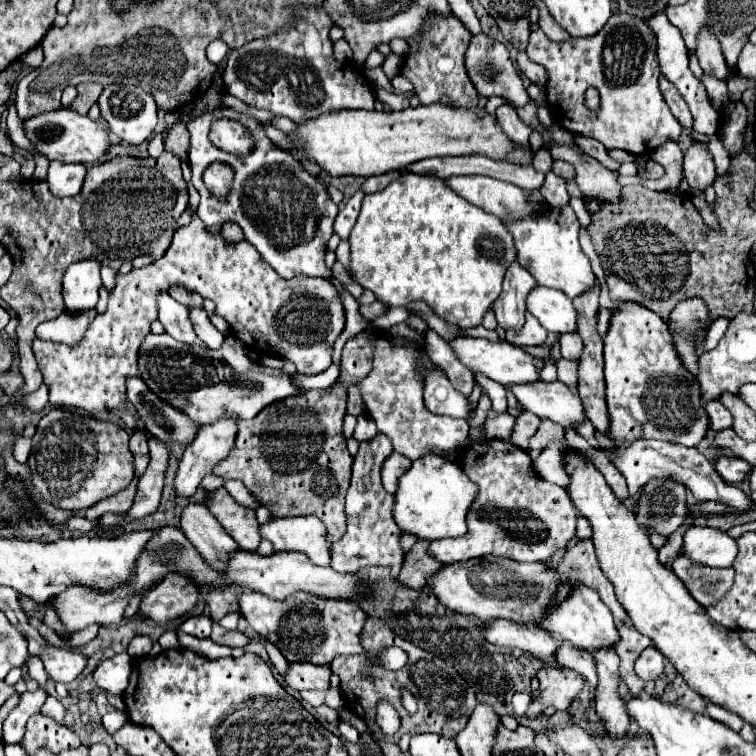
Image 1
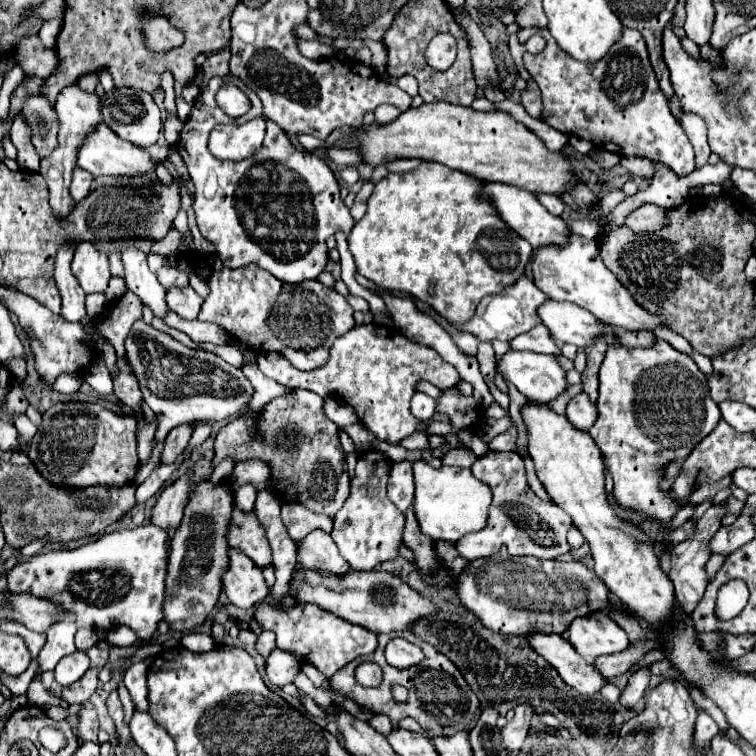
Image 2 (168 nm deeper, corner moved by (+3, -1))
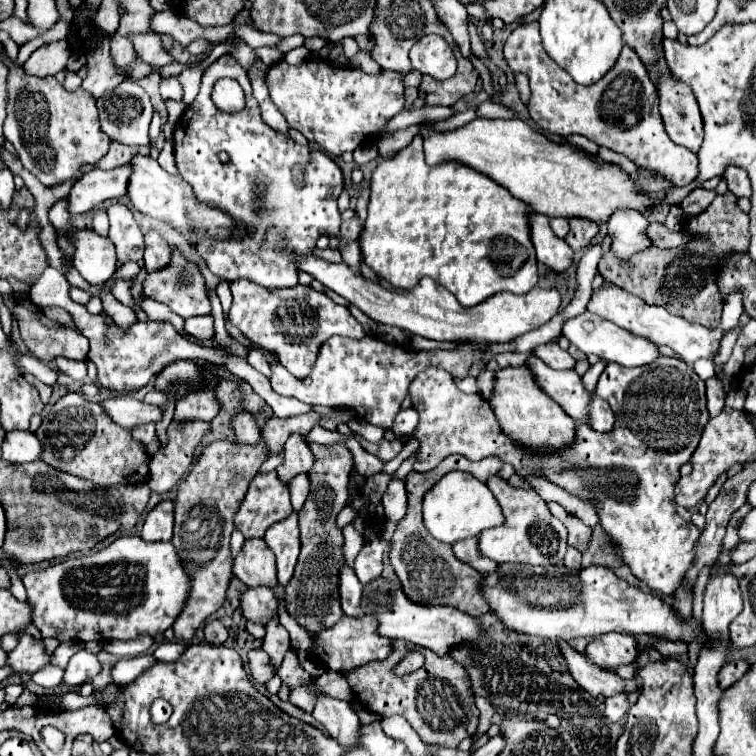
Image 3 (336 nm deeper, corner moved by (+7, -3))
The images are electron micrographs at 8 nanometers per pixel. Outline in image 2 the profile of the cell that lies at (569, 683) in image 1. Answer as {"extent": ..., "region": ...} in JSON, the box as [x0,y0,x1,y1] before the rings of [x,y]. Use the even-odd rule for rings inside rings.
{"extent":[501,704,535,752],"region":[[[519,704],[515,708],[513,720],[507,722],[507,726],[501,730],[503,734],[503,748],[509,752],[519,752],[529,730],[531,730],[531,718],[535,716],[535,708],[531,704]]]}

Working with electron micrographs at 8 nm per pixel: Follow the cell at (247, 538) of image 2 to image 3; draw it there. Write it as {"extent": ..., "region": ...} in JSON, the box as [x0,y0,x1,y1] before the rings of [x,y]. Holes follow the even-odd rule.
{"extent":[233,540,277,588],"region":[[[245,540],[243,550],[235,558],[233,566],[235,576],[247,586],[267,586],[277,588],[277,566],[275,566],[275,554],[263,540]]]}

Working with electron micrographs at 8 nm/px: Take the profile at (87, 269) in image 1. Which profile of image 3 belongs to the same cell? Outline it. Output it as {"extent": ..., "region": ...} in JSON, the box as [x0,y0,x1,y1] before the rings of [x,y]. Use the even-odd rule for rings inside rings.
{"extent":[69,230,117,284],"region":[[[73,230],[69,232],[73,244],[73,266],[91,284],[103,284],[117,268],[115,246],[107,236],[99,236],[95,230]]]}

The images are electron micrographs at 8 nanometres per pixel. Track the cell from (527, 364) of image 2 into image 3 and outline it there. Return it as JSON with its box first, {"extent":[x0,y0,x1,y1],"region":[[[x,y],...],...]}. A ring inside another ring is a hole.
{"extent":[527,356,591,424],"region":[[[531,356],[527,360],[541,388],[573,418],[589,424],[587,406],[591,402],[591,394],[585,390],[581,376],[575,370],[551,370],[539,358]]]}

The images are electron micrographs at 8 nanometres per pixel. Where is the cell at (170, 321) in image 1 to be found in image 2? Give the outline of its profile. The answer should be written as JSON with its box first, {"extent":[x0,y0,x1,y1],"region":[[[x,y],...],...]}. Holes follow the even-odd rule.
{"extent":[123,248,169,320],"region":[[[125,248],[123,250],[123,264],[125,264],[125,284],[129,290],[133,290],[147,308],[151,308],[153,316],[159,320],[165,320],[169,306],[165,302],[165,288],[161,288],[159,280],[151,270],[147,268],[145,252],[137,248]]]}

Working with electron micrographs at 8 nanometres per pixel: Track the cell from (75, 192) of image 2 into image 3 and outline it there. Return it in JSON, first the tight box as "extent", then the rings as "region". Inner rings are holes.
{"extent":[67,164,131,214],"region":[[[131,164],[115,170],[93,168],[81,180],[77,180],[67,196],[71,214],[83,214],[107,200],[119,200],[127,196],[127,186],[131,178]]]}

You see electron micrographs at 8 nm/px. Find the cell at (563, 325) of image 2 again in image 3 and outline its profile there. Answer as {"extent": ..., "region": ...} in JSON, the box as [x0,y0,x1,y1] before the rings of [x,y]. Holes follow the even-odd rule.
{"extent":[563,312,661,366],"region":[[[583,312],[577,318],[571,318],[563,324],[563,336],[569,338],[569,342],[573,346],[577,346],[581,352],[585,354],[597,354],[599,358],[605,358],[609,362],[617,362],[621,366],[649,366],[655,364],[657,358],[661,356],[659,346],[655,342],[651,342],[645,336],[637,336],[629,330],[623,330],[621,326],[593,314],[593,312]]]}

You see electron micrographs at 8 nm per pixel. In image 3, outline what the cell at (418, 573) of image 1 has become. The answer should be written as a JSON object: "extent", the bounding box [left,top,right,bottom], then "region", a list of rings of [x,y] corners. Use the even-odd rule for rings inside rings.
{"extent":[453,538,491,576],"region":[[[465,538],[461,542],[455,542],[453,552],[461,562],[473,566],[483,576],[491,574],[491,560],[477,550],[477,538]]]}

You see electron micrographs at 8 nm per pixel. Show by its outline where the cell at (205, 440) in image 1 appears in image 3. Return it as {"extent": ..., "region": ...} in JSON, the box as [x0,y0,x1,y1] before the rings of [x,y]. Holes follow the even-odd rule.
{"extent":[141,500,173,542],"region":[[[163,500],[145,518],[141,538],[145,542],[167,542],[173,536],[173,502]]]}

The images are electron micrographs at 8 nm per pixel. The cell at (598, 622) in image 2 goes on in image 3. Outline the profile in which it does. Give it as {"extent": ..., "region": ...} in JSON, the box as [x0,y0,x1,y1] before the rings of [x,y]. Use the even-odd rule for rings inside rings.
{"extent":[585,634,637,670],"region":[[[627,634],[597,636],[587,646],[585,656],[605,670],[615,670],[623,664],[633,664],[637,660],[637,642],[633,636]]]}

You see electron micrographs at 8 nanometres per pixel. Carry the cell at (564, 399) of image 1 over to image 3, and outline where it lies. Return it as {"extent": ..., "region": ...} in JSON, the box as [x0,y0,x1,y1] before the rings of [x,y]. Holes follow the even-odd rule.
{"extent":[589,394,615,432],"region":[[[593,394],[593,402],[589,404],[589,420],[591,420],[593,430],[611,432],[613,424],[615,424],[615,414],[605,400],[595,398],[595,394]]]}

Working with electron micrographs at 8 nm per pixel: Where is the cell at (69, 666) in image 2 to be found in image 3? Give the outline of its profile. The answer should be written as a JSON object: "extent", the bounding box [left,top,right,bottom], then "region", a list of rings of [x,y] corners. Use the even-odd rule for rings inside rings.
{"extent":[63,650,101,686],"region":[[[79,650],[69,660],[63,682],[69,684],[69,686],[81,686],[85,682],[91,682],[91,678],[97,676],[99,672],[101,672],[101,662],[97,660],[97,656],[87,652],[87,650]]]}

